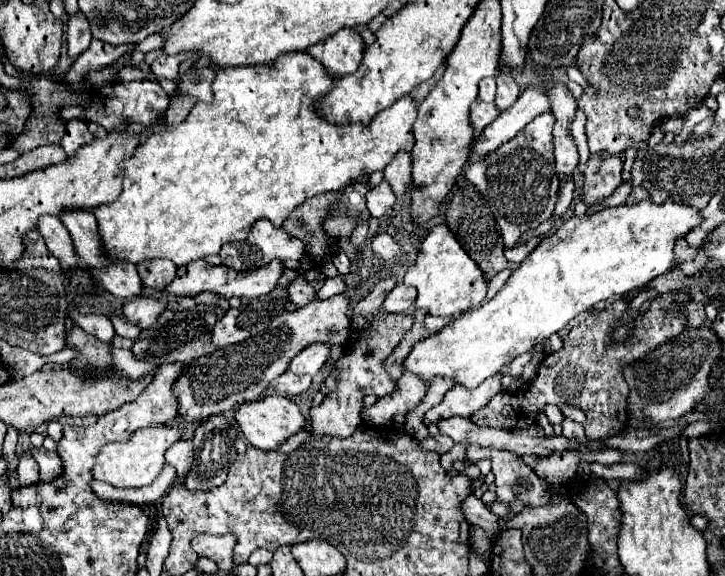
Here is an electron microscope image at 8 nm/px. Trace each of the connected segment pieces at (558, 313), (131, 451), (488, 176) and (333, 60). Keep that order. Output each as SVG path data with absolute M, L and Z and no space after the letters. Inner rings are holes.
M641 201L637 205L609 207L593 213L591 217L571 217L541 245L537 245L529 257L513 271L507 285L489 301L477 309L465 311L453 323L437 331L435 335L419 341L403 361L403 371L411 371L431 383L433 377L449 377L455 385L475 389L487 377L501 373L517 355L531 351L533 345L545 341L549 335L563 329L573 317L591 309L599 301L609 297L621 297L633 289L645 287L655 277L667 273L673 267L673 247L677 237L685 237L701 219L699 211L687 205L665 201L657 205L653 201Z
M155 423L145 429L137 429L127 443L109 443L99 451L97 463L93 467L93 477L97 481L111 483L115 487L149 485L151 481L155 481L155 477L161 473L161 469L165 465L165 457L163 457L165 451L179 439L183 439L183 431L177 425Z
M551 111L537 115L511 141L493 151L493 155L487 155L465 169L467 181L471 181L489 203L501 229L505 249L511 249L525 231L537 229L555 209L559 179L555 175L553 159L553 123L555 115Z
M341 29L325 41L309 47L307 53L321 61L331 75L343 77L347 73L353 73L361 65L365 43L357 31Z

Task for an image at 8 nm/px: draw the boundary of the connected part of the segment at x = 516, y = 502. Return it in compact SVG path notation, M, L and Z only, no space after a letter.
M479 445L467 447L467 459L469 461L479 461L479 459L485 459L485 457L491 459L491 472L494 474L494 485L497 487L495 489L497 501L507 503L511 513L517 515L525 507L543 507L543 505L549 503L551 493L547 489L547 483L541 477L537 477L537 473L529 465L525 465L525 461L519 455L513 455L509 451L491 451L491 449L485 449L485 447L479 447Z

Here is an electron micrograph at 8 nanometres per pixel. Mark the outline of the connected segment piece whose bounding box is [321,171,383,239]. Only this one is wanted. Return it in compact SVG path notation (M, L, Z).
M377 171L369 175L365 183L355 183L353 187L347 187L343 195L337 199L337 203L333 205L333 209L329 211L329 217L321 223L321 229L325 231L325 235L333 239L347 239L351 237L357 225L367 223L371 215L369 215L369 209L365 207L365 195L381 181L383 181L383 173Z

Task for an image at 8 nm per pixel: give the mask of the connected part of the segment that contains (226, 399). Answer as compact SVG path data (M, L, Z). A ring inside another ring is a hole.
M333 295L325 301L317 301L317 303L309 303L305 307L299 307L297 311L289 313L281 313L279 317L275 317L271 321L271 325L257 333L253 339L247 339L243 343L237 345L229 345L229 347L221 347L211 355L205 355L201 359L195 359L193 363L185 365L185 369L181 371L179 379L175 381L173 389L177 389L177 405L179 405L179 417L189 421L189 423L201 423L203 419L217 415L217 413L225 413L233 407L239 407L243 403L251 403L263 397L265 389L269 387L269 383L283 375L291 363L291 359L303 351L305 347L313 345L313 343L325 343L329 347L345 347L349 341L349 297L347 295Z

